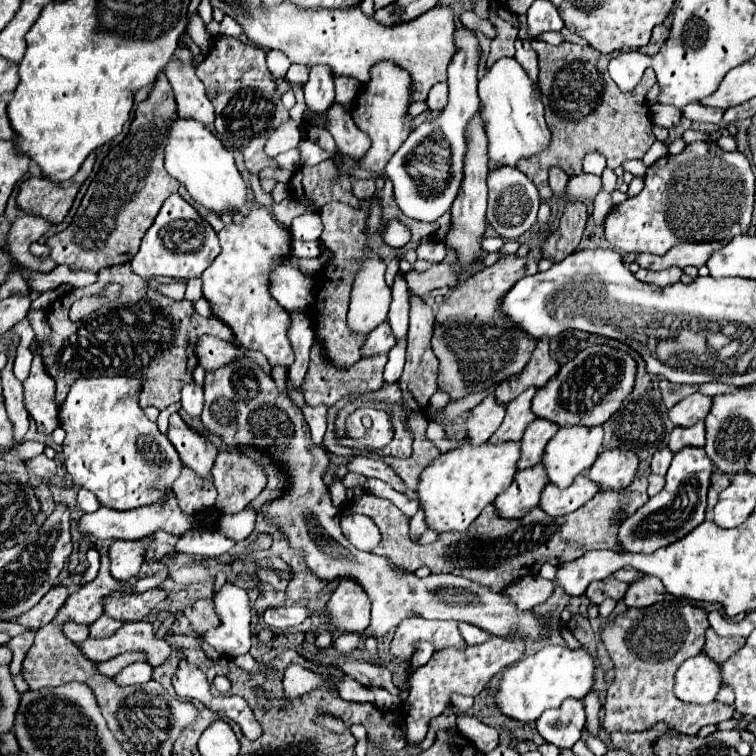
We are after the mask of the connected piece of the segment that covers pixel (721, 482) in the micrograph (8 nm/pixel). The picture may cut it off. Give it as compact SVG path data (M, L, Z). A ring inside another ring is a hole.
M712 472L710 476L710 490L708 490L708 510L714 508L716 500L718 500L718 494L730 484L730 478L722 472Z

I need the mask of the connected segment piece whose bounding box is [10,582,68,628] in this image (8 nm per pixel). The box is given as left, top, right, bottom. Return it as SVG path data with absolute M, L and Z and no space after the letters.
M58 582L32 610L28 610L18 618L10 618L10 622L24 624L30 628L42 628L50 624L50 620L54 620L54 616L58 614L58 608L62 608L62 604L66 602L66 596L68 596L68 588Z

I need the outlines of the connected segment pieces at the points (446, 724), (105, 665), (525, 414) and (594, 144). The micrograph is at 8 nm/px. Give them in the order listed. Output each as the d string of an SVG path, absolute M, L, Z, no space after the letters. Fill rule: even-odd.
M448 706L440 716L432 719L429 729L422 744L418 744L422 750L427 750L434 743L434 738L439 730L458 730L456 725L456 714L452 711L452 706Z
M128 652L121 654L113 659L98 664L98 670L101 674L108 677L114 677L126 665L134 662L144 662L146 656L142 652Z
M528 388L526 392L522 392L518 398L514 398L508 406L506 406L506 416L502 426L492 434L492 438L488 442L518 442L522 438L524 428L536 418L534 412L530 410L532 398L536 394L538 388Z
M542 42L536 52L540 62L540 100L544 104L544 118L552 132L552 140L548 148L538 152L538 156L520 160L518 170L532 178L544 200L552 198L548 186L550 166L560 166L570 174L582 174L582 158L596 150L606 156L608 168L614 170L624 160L640 160L648 152L656 142L652 134L650 108L646 106L646 94L654 84L652 68L644 72L644 78L638 84L640 94L620 92L606 70L610 62L608 54L600 54L590 46L578 46L572 42L562 46Z

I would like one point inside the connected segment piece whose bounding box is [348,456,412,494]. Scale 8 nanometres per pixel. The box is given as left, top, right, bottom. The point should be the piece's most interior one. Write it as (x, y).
(372, 467)

